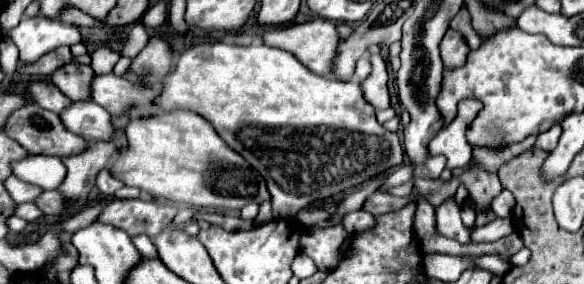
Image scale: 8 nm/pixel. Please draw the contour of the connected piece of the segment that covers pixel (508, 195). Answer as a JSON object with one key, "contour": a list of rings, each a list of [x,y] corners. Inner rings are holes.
{"contour":[[[503,189],[503,191],[493,199],[493,205],[491,205],[491,207],[493,207],[493,211],[497,213],[497,217],[511,217],[515,203],[513,193],[507,189]]]}

